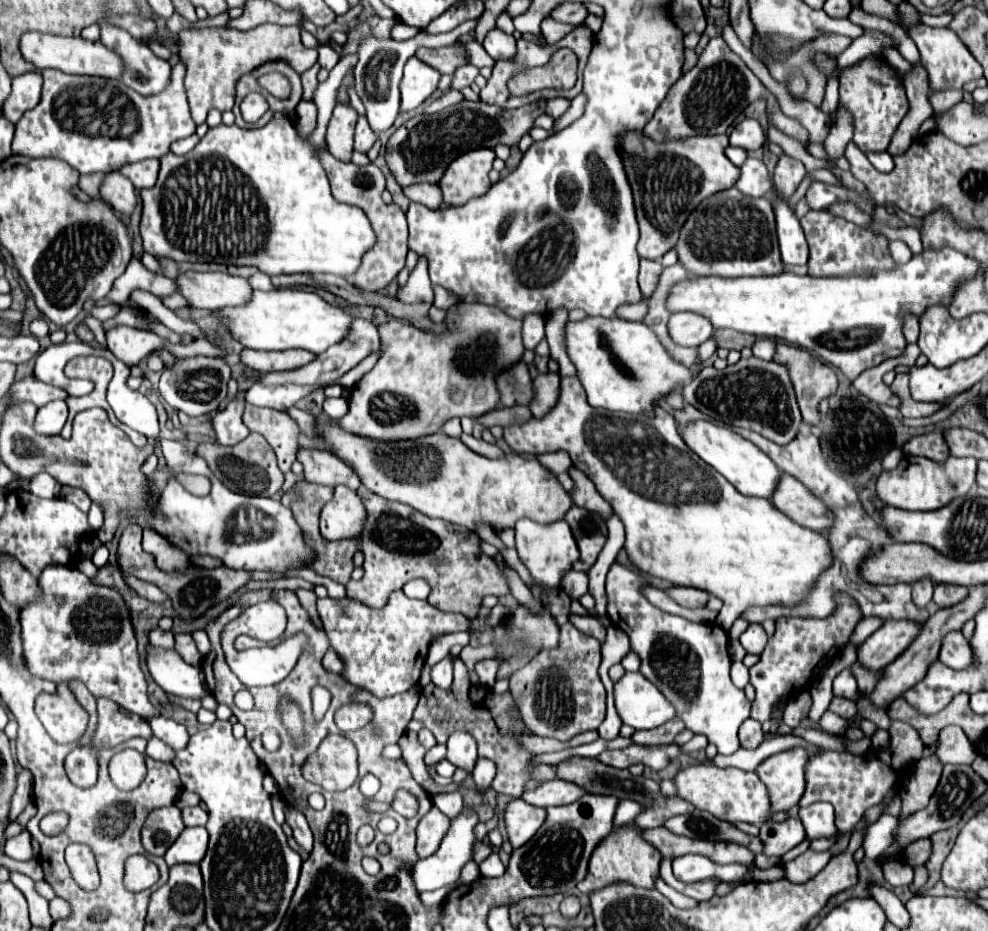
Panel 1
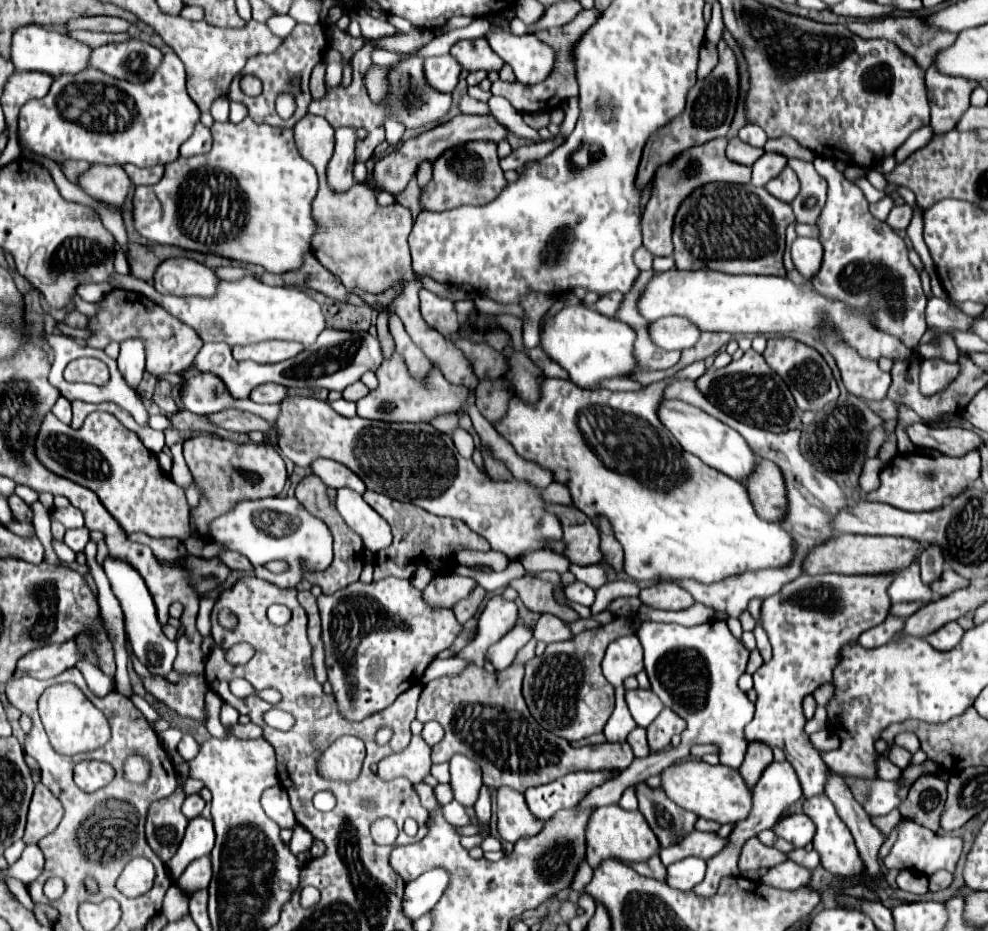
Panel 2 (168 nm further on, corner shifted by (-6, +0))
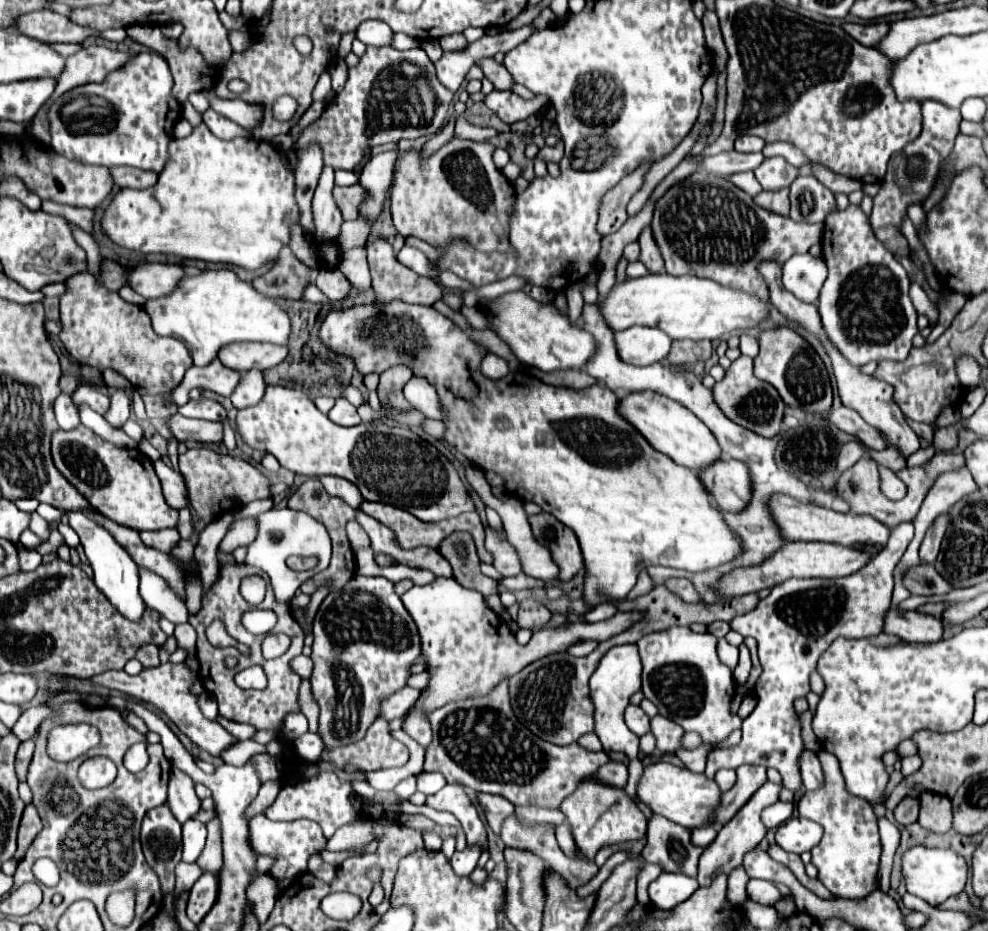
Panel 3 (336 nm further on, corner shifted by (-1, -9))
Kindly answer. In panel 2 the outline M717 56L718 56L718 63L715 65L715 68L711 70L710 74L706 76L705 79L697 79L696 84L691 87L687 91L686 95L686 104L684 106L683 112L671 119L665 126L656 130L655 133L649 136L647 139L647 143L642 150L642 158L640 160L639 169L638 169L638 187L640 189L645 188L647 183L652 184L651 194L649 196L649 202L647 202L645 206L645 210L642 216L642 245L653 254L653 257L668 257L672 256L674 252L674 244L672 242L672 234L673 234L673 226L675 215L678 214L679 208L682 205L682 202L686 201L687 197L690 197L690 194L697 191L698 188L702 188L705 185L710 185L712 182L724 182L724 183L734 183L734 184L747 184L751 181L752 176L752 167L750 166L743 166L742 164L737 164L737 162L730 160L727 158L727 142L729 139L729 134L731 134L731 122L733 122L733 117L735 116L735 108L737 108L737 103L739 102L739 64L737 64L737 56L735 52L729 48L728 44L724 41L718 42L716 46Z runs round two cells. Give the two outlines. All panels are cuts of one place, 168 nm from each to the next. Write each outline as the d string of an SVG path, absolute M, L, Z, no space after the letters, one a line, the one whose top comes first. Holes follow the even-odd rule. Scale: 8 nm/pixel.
M724 41L716 46L718 63L705 79L697 79L696 84L687 91L683 112L671 119L665 126L649 136L642 150L638 169L638 187L645 188L651 181L655 169L664 162L672 160L680 151L700 146L714 138L731 134L731 122L739 102L739 64L735 52Z
M729 136L714 138L700 146L692 146L692 148L677 153L669 162L664 162L661 166L656 167L650 181L652 188L649 202L647 202L642 216L642 245L653 254L653 257L673 255L672 234L675 215L678 214L682 202L686 201L690 194L712 182L750 183L752 167L737 164L727 158L728 139Z

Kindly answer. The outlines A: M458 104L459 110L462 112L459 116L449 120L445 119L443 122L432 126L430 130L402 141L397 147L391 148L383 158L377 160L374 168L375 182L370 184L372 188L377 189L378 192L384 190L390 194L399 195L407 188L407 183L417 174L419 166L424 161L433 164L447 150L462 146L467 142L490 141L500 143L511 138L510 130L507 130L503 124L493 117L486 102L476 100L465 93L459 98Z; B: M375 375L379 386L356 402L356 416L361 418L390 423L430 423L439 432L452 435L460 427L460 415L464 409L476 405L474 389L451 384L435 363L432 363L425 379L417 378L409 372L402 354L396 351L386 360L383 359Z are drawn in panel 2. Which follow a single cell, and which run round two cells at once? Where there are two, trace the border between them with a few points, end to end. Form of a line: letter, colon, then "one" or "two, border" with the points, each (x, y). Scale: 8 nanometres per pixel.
A: two, border (462, 113), (476, 114), (489, 113)
B: two, border (459, 415), (451, 412), (443, 413), (429, 422)

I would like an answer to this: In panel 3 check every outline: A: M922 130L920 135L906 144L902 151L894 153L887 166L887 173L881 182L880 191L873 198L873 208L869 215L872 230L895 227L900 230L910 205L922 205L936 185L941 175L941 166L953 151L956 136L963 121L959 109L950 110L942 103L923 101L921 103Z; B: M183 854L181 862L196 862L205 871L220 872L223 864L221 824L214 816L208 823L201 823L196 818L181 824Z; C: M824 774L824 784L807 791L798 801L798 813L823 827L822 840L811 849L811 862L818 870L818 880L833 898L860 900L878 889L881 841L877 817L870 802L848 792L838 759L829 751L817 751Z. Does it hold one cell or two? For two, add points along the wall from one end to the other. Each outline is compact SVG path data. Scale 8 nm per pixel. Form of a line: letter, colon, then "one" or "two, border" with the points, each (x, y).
A: one
B: two, border (205, 824), (206, 839), (196, 861)
C: one

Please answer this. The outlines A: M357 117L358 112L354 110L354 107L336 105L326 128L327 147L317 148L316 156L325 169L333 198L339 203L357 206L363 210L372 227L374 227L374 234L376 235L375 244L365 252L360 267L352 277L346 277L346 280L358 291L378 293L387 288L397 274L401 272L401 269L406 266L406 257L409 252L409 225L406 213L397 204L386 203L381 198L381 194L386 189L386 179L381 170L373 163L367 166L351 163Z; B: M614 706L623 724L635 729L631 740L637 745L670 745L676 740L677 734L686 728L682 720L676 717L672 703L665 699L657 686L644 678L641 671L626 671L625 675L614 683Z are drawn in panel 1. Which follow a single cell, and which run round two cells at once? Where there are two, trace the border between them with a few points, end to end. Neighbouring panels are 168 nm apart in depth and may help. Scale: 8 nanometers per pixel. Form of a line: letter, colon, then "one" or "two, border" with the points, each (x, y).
A: two, border (325, 148), (337, 159), (350, 163)
B: two, border (675, 717), (655, 727), (637, 729), (635, 731)

